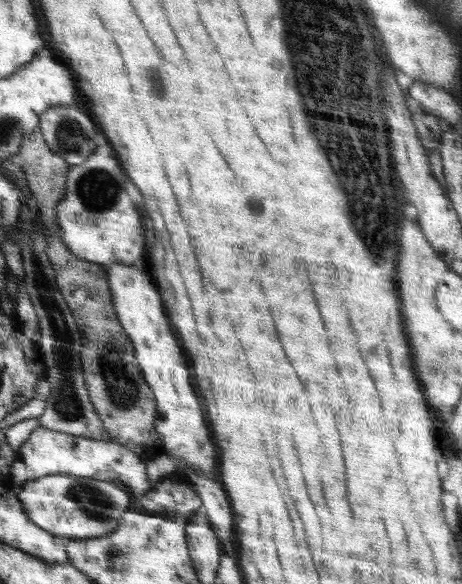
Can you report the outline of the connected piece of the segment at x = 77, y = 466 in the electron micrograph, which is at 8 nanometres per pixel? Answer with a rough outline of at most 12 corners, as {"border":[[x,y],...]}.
{"border":[[39,425],[20,446],[29,477],[116,483],[131,507],[153,487],[147,457],[115,440]]}

